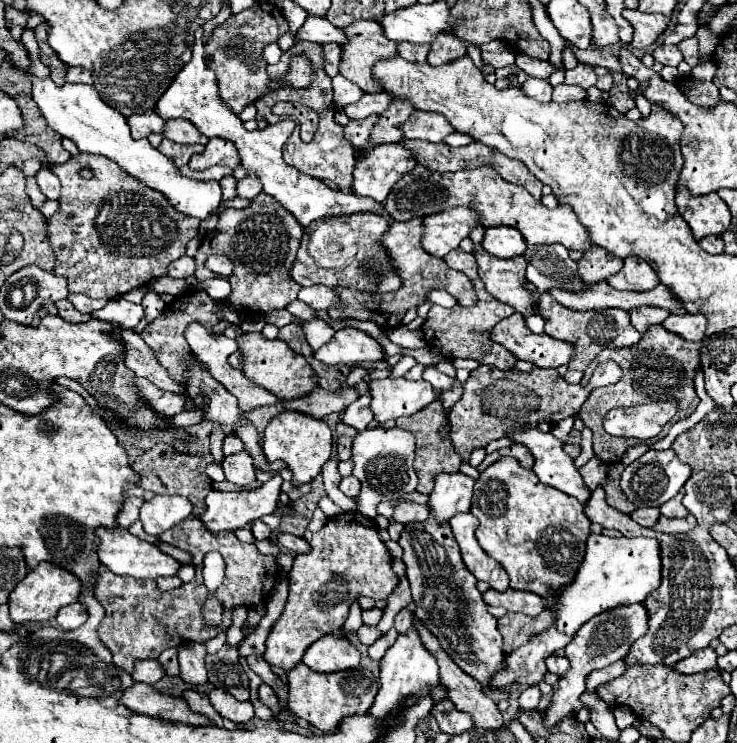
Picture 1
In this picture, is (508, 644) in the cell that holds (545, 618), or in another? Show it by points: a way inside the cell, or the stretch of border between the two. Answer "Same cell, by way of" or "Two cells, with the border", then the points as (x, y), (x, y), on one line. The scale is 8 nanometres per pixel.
Same cell, by way of (521, 621)

